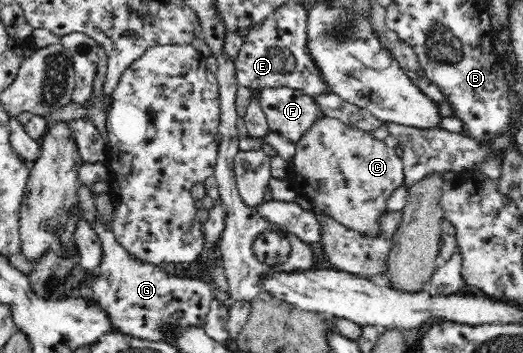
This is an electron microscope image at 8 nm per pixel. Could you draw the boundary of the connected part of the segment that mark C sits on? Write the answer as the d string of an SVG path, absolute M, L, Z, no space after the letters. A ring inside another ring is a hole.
M322 116L315 120L300 142L295 144L292 165L302 178L302 190L313 202L314 209L336 219L346 228L362 233L366 237L380 237L380 216L386 213L386 202L390 195L405 183L403 163L395 148L388 148L382 140L373 138L372 132L359 130L343 124L338 118Z

